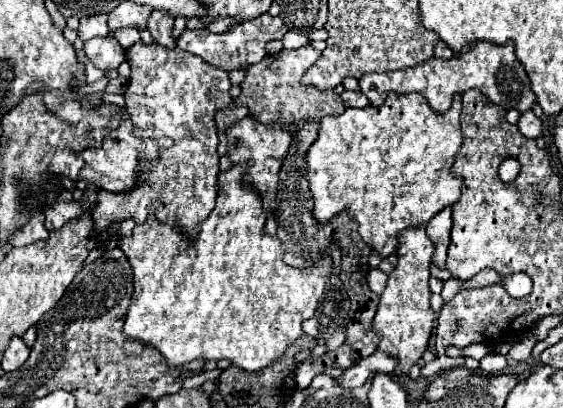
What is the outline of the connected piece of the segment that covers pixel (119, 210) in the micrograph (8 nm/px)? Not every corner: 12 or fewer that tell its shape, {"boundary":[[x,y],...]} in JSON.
{"boundary":[[100,192],[92,210],[94,232],[118,220],[144,224],[146,200]]}

